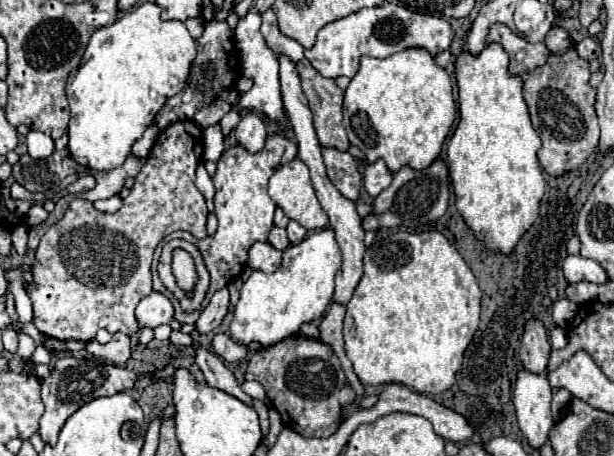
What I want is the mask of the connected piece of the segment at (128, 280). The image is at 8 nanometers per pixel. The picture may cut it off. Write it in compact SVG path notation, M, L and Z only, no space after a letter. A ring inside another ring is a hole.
M177 121L159 133L147 163L135 177L135 185L127 199L123 199L123 205L117 213L101 213L93 207L91 201L81 197L71 201L63 219L51 225L51 229L41 237L33 263L35 287L27 287L27 293L33 301L33 321L41 333L53 339L77 339L85 343L93 341L99 329L107 329L109 333L121 331L129 337L137 333L139 325L135 319L135 307L143 297L151 293L151 261L155 247L165 235L179 229L193 233L197 239L207 237L207 205L193 183L195 167L201 157L201 127L197 127L193 121Z

